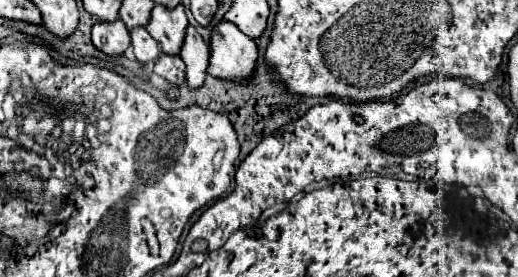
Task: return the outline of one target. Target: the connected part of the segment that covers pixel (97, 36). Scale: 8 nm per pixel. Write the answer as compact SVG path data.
M121 18L113 20L113 24L101 24L101 22L97 22L93 26L91 40L93 40L93 44L97 48L101 48L105 54L111 54L111 56L123 54L129 48L129 44L131 44L129 30L125 28Z

